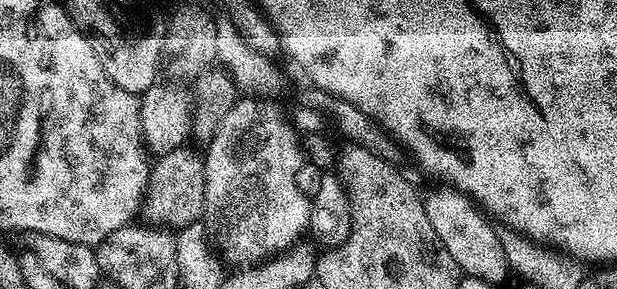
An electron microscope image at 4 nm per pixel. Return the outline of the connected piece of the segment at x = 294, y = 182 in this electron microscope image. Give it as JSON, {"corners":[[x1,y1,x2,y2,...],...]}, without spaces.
{"corners":[[245,95,243,98,237,99,236,104,230,110,230,114,226,114,226,118,222,118,222,122,216,128,216,132,212,135,212,139,207,141,206,148,208,152,203,153,204,169,206,170,206,206,204,207,204,215,202,223,210,233,211,239,217,245,221,244,228,252,236,252,236,256,240,262,263,262,287,248,291,248,293,244,301,239,303,232,309,231,312,223,312,202,309,193,300,189,300,171,306,167,306,148,302,143,301,133,298,131,295,123,291,119,284,117,282,109,276,105,277,101,272,98,257,98,254,95]]}

